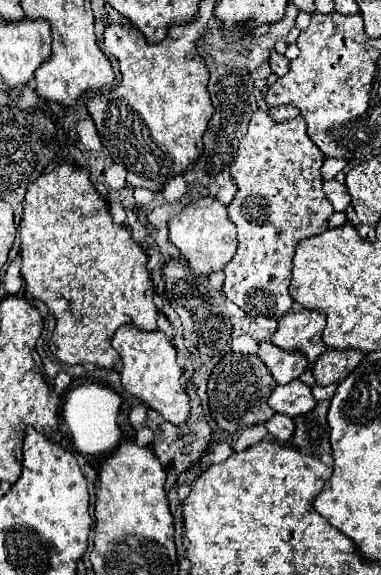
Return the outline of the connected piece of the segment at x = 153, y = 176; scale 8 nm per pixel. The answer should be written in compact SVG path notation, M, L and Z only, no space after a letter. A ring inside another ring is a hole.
M207 21L189 23L181 27L169 29L167 37L159 43L147 43L145 37L135 27L111 25L105 29L103 45L105 51L119 61L121 83L113 89L99 91L87 101L87 111L95 121L97 133L105 149L115 163L123 163L127 169L127 185L131 187L147 187L153 193L163 191L165 183L175 175L183 173L187 167L195 163L195 159L203 153L203 133L213 115L211 97L207 93L209 71L205 67L203 57L199 55L195 41L207 31Z

